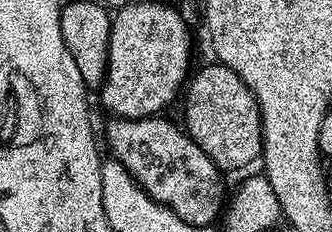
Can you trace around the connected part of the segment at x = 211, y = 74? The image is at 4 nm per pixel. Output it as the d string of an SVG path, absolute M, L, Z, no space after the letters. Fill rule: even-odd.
M219 64L211 65L202 67L197 74L195 71L187 83L186 93L183 95L185 98L182 126L188 137L198 144L198 148L202 148L202 152L206 152L206 156L210 156L213 164L220 167L221 171L230 172L234 168L242 168L242 164L256 162L261 157L260 105L248 86L233 70Z

